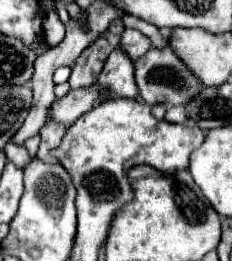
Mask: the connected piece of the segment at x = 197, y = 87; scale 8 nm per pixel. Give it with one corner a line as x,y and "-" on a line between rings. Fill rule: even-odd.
164,47
164,49
154,49
148,51
142,59
134,61
136,67
136,85
140,91
140,97
148,103
148,105
160,105
160,103
168,103
168,105
184,105
198,99
202,93
202,81
188,69
188,65
172,51
172,47

